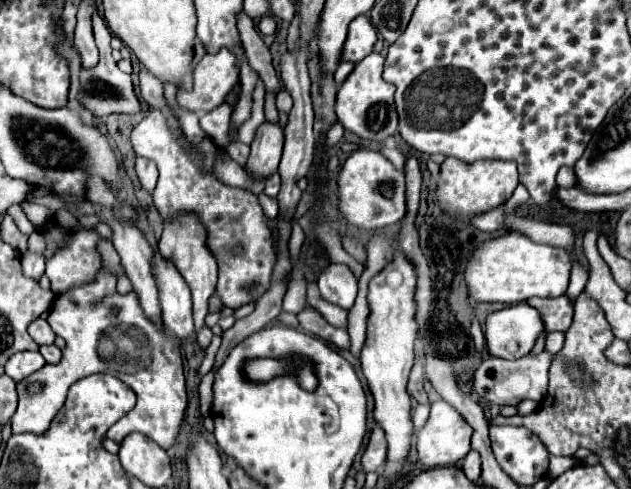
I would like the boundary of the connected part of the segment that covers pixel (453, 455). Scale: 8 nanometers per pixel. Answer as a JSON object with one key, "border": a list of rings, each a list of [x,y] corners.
{"border":[[[446,401],[430,407],[430,419],[418,433],[418,457],[424,467],[454,465],[470,451],[472,427]]]}

